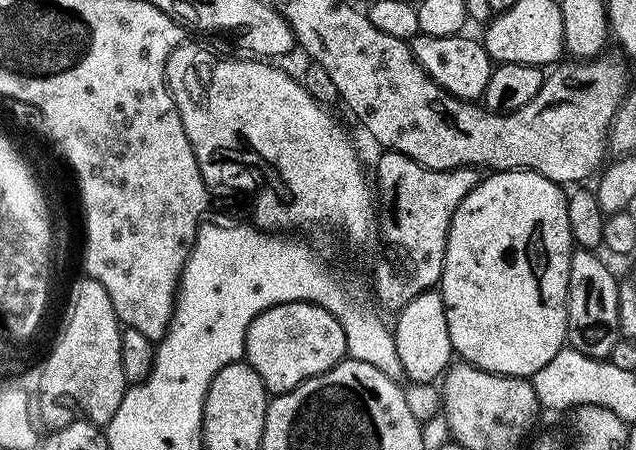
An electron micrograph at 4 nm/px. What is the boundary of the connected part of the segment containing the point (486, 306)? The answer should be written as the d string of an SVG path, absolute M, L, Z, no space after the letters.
M495 171L486 174L486 179L474 182L473 188L463 197L455 209L455 217L449 226L449 238L443 244L443 262L439 272L439 290L445 302L447 329L453 342L453 350L466 363L490 371L496 375L530 377L546 365L559 351L566 346L565 330L569 324L569 259L573 256L575 244L571 229L567 225L567 195L562 184L553 183L538 171Z

